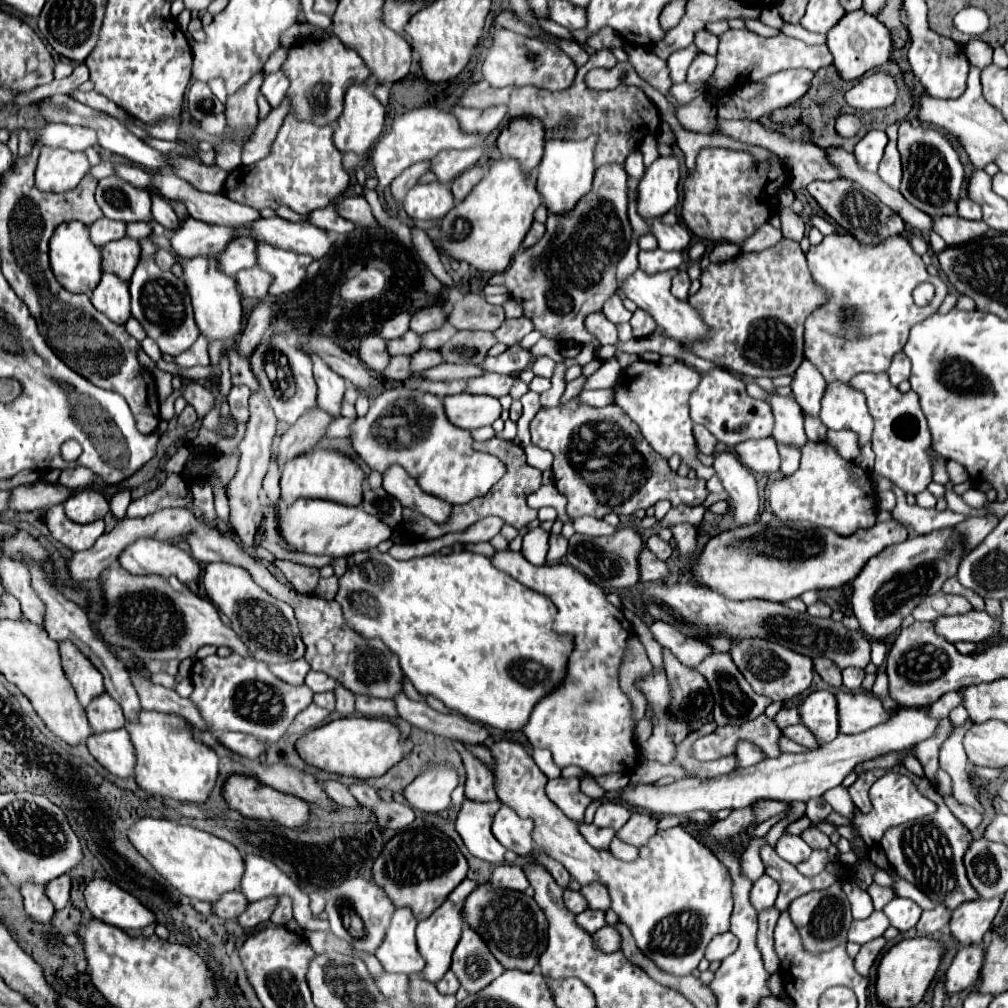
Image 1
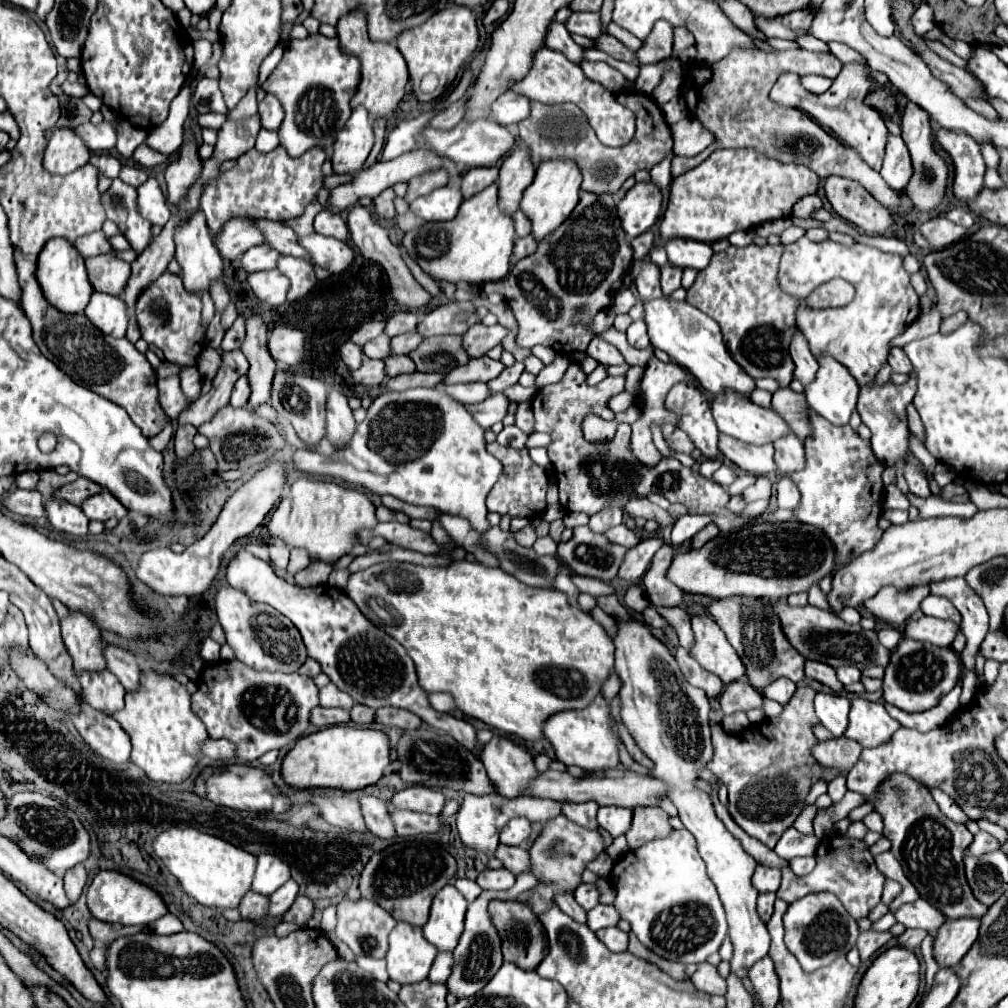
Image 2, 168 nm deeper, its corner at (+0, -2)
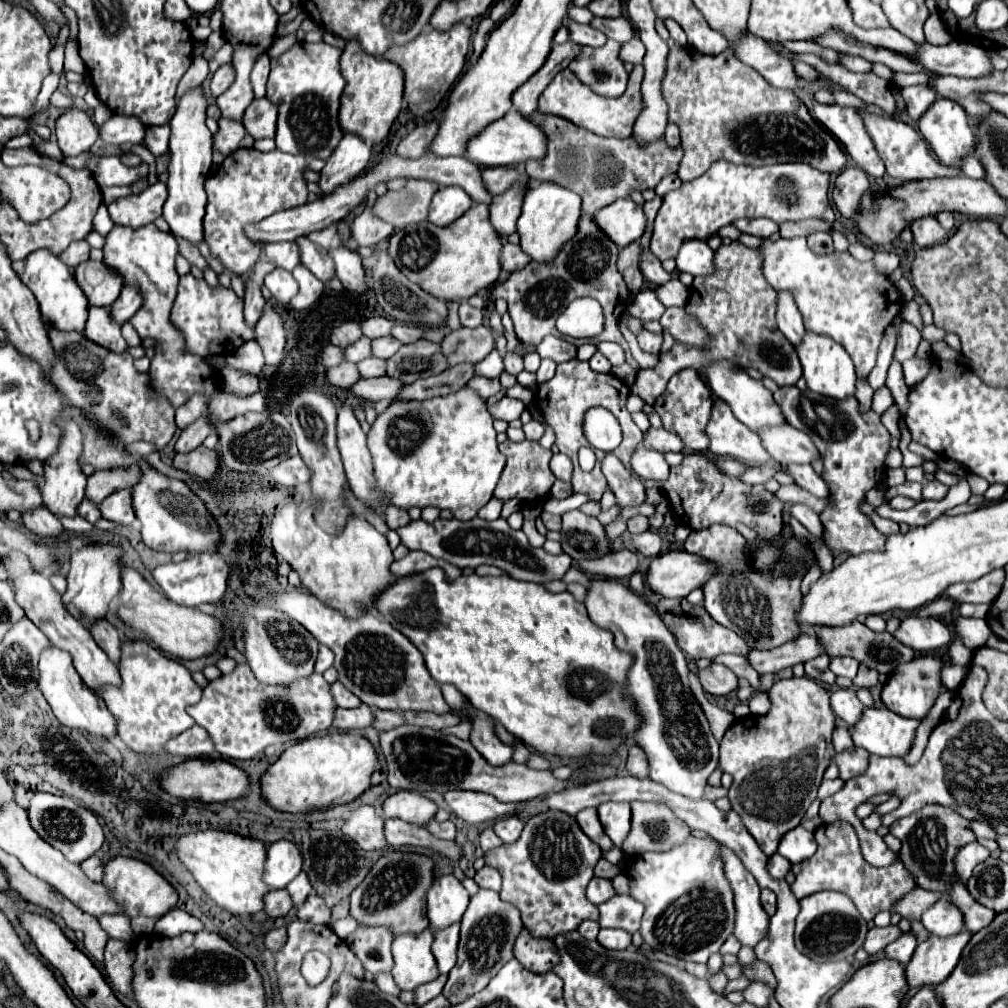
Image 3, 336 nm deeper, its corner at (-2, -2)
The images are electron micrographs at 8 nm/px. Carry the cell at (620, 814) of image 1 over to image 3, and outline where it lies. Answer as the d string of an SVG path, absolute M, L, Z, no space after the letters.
M613 801L601 803L601 807L597 807L597 813L599 813L599 821L601 821L605 833L609 835L609 839L617 847L621 847L623 839L629 833L629 827L631 827L629 803L613 803Z

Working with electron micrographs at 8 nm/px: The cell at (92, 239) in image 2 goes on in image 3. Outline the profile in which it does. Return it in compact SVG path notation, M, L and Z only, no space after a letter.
M83 239L81 241L73 241L63 253L59 253L59 257L61 257L61 261L67 267L75 269L79 263L83 263L83 261L89 259L89 245Z

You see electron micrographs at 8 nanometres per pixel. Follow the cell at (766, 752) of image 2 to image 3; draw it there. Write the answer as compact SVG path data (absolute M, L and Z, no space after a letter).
M809 677L781 679L771 687L771 709L761 717L735 721L721 739L719 765L733 775L729 801L747 831L769 857L777 851L781 837L797 827L817 797L825 769L835 755L831 735L837 725L829 711L829 693Z

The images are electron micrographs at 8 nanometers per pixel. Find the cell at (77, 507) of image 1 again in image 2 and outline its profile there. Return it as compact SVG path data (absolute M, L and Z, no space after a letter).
M107 489L85 499L81 511L87 515L87 519L95 519L95 521L107 521L111 517L123 519L127 515L127 509Z

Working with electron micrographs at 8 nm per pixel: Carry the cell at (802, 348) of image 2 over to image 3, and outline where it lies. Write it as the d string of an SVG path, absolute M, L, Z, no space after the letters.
M779 291L777 293L777 327L781 329L781 333L793 343L797 345L803 335L805 335L805 327L803 327L803 317L797 309L795 297L791 291Z

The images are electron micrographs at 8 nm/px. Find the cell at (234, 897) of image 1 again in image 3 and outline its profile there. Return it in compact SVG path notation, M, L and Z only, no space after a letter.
M275 889L275 891L269 891L265 895L265 911L277 919L277 917L285 917L293 907L293 901L291 901L291 895L285 891L285 889Z

